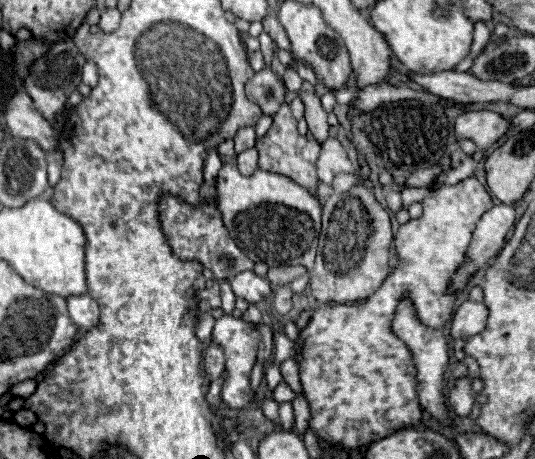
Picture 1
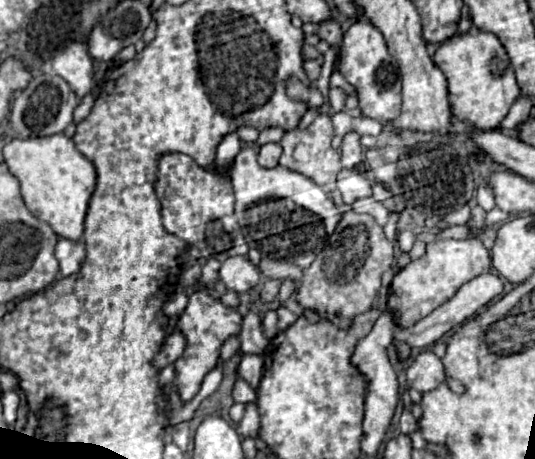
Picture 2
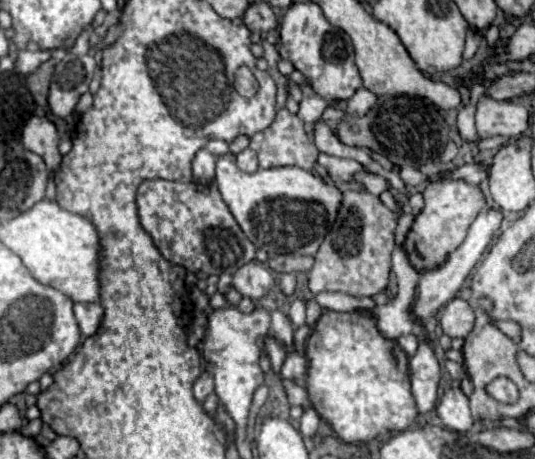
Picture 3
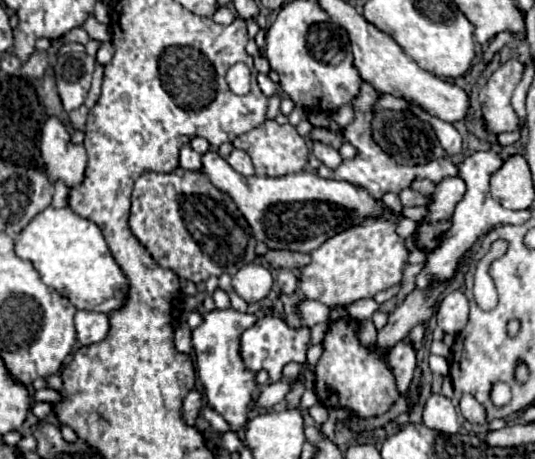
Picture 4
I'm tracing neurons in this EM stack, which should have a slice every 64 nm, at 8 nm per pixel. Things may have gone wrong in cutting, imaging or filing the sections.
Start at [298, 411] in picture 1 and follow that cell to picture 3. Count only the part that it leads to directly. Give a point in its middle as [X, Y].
[309, 424]

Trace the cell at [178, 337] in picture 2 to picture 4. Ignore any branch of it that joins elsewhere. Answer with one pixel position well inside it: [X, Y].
[192, 407]

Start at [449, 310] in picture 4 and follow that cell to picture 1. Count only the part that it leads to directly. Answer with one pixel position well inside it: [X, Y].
[471, 318]

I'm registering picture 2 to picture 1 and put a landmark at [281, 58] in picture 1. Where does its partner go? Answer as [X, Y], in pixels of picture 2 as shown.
[336, 72]

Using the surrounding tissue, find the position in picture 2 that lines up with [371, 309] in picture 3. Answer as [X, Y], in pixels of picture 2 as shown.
[343, 336]

